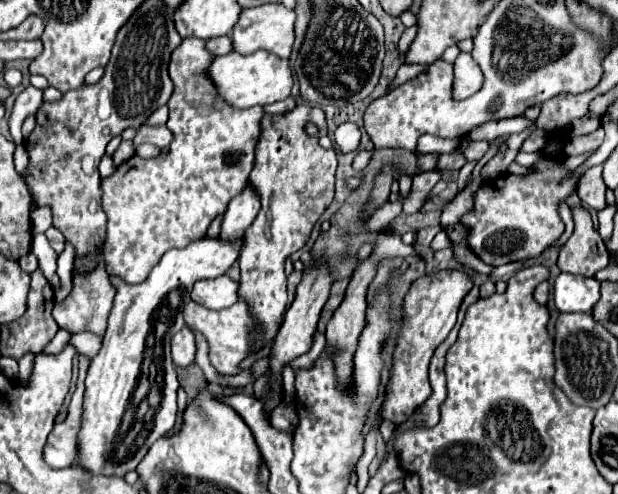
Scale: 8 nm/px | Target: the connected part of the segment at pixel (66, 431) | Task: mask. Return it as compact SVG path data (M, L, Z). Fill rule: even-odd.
M79 355L79 376L76 384L66 421L54 425L52 433L48 435L48 443L44 447L44 459L54 469L70 467L78 457L78 433L82 427L82 401L85 391L84 380L90 359L85 355Z

